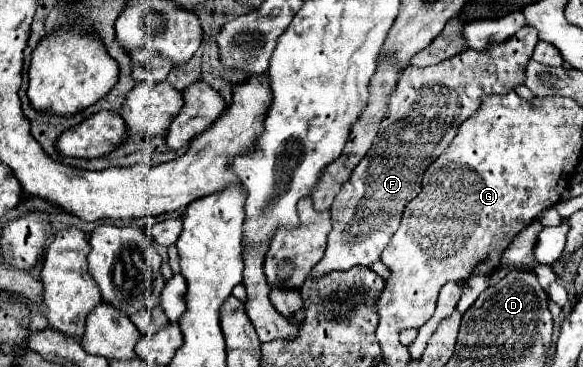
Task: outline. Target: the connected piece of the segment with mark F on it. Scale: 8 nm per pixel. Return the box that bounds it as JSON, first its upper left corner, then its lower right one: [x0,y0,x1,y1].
[311,26,539,278]

